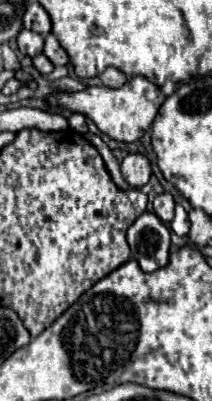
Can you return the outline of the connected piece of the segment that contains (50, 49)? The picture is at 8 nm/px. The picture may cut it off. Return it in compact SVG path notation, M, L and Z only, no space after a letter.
M48 33L48 35L44 37L44 51L42 51L42 53L50 59L50 63L52 63L54 67L58 67L58 65L68 65L68 53L60 47L58 39L56 39L52 33Z

